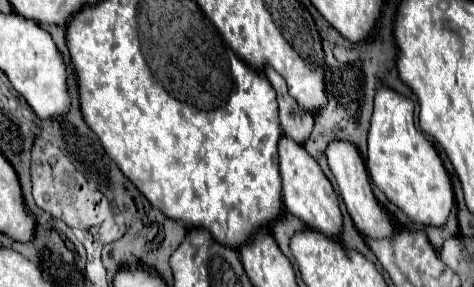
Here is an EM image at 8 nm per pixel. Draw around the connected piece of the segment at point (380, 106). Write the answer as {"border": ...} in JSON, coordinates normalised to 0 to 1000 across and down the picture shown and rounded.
{"border":[[[800,303],[778,443],[774,582],[787,638],[867,770],[935,791],[956,728],[960,686],[943,596],[909,491],[876,443],[876,366],[821,303]]]}

